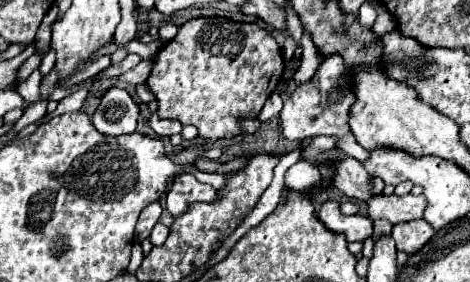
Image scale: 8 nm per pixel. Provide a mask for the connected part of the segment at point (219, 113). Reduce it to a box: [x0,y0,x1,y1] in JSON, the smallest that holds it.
[146,18,284,140]

